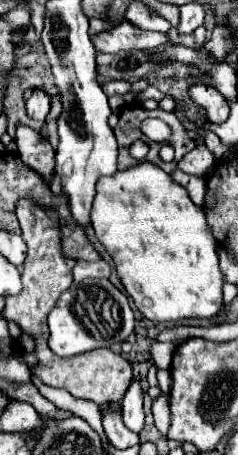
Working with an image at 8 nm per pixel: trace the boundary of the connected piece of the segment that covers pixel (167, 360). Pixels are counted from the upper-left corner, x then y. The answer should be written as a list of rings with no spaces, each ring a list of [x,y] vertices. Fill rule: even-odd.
[[[155,342],[150,349],[151,357],[158,369],[169,369],[176,346],[172,343]]]

